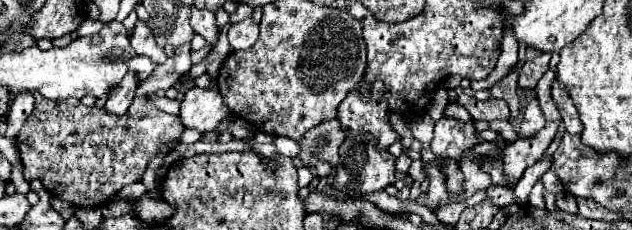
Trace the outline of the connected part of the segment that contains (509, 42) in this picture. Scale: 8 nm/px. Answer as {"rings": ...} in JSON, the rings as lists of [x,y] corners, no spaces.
{"rings":[[[506,28],[504,32],[504,38],[502,38],[502,54],[498,58],[498,64],[494,68],[494,72],[486,78],[486,80],[471,80],[470,87],[475,91],[481,90],[481,85],[494,85],[496,84],[496,78],[502,78],[502,76],[508,76],[510,68],[518,62],[518,40],[514,36],[514,30],[512,28]]]}

